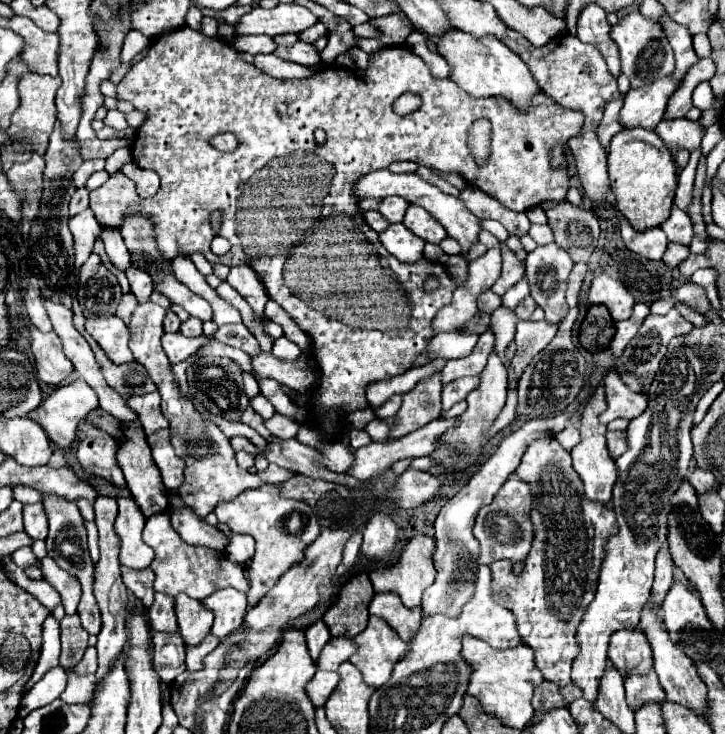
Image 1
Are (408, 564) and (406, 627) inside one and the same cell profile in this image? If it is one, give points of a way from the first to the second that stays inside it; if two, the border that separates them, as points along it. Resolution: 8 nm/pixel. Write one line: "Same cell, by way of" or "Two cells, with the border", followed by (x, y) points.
Two cells, with the border (375, 593), (396, 593), (401, 598), (402, 604), (406, 606), (407, 609), (414, 609), (416, 608), (416, 606), (421, 607)

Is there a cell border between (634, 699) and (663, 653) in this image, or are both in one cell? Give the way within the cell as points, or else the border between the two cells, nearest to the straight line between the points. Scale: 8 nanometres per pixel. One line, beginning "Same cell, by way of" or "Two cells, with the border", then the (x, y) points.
Two cells, with the border (652, 669), (655, 670), (655, 673), (658, 675), (660, 684), (662, 685), (662, 688), (666, 691), (666, 699)

